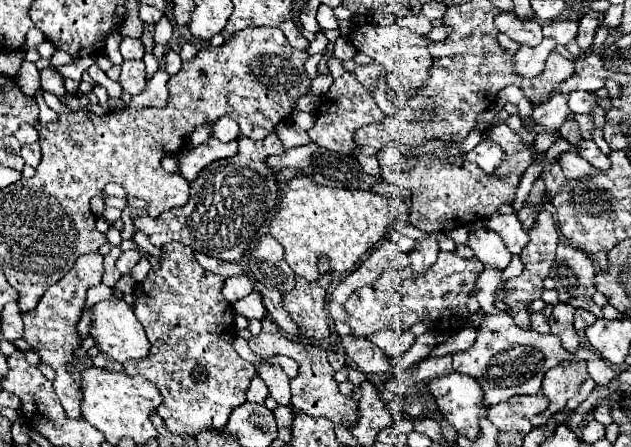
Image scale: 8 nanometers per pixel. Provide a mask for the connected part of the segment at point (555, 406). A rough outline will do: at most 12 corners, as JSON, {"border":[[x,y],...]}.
{"border":[[562,361],[546,373],[542,393],[550,399],[534,427],[562,411],[588,379],[584,361]]}

